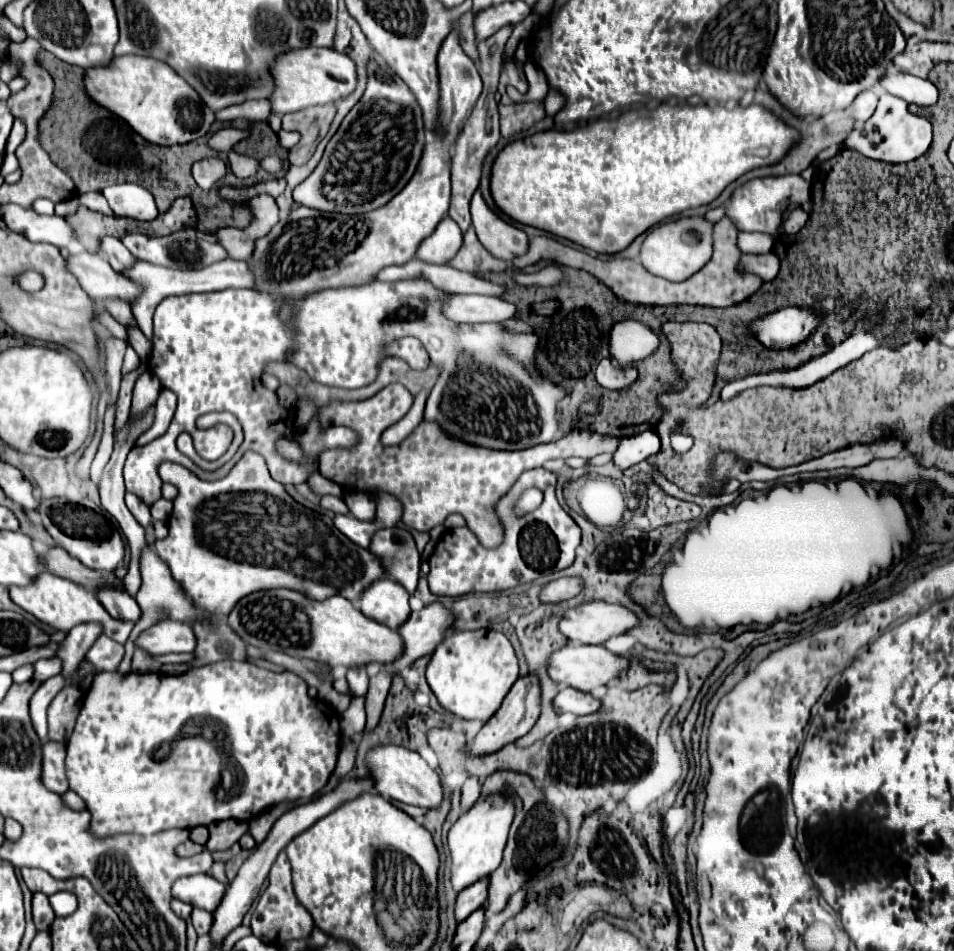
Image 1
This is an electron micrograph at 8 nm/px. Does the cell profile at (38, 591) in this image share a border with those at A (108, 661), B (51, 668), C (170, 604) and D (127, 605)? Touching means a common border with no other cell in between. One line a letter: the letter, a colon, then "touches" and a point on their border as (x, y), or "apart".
A: touches (113, 639)
B: apart
C: touches (130, 633)
D: touches (109, 613)

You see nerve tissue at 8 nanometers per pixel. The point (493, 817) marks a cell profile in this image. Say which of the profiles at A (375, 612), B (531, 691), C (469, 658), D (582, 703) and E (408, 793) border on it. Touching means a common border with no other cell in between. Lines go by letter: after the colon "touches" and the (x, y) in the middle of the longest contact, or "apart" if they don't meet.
A: apart
B: apart
C: apart
D: apart
E: apart

